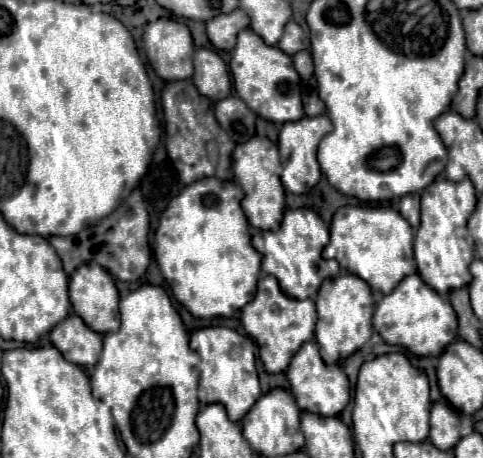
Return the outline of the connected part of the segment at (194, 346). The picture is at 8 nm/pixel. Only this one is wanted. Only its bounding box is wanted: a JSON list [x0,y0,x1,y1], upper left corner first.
[185,326,261,422]

